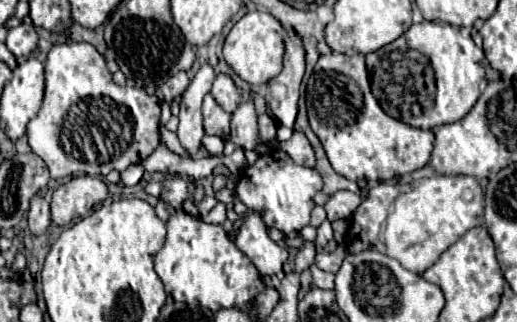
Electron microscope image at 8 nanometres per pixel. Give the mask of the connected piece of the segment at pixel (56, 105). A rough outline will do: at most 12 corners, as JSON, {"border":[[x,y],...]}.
{"border":[[89,43],[53,45],[29,121],[53,179],[109,175],[161,143],[161,101]]}

